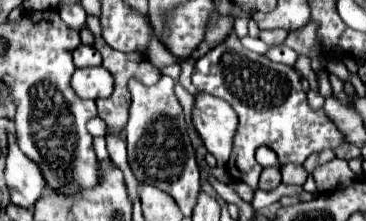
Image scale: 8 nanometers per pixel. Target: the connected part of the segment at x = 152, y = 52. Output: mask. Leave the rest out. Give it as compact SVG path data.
M152 33L152 37L150 37L148 49L146 49L146 57L148 57L148 59L154 63L154 67L158 67L158 69L162 69L162 67L166 67L166 65L170 65L170 63L180 63L180 61L182 61L182 59L174 57L174 55L158 41L156 33Z

